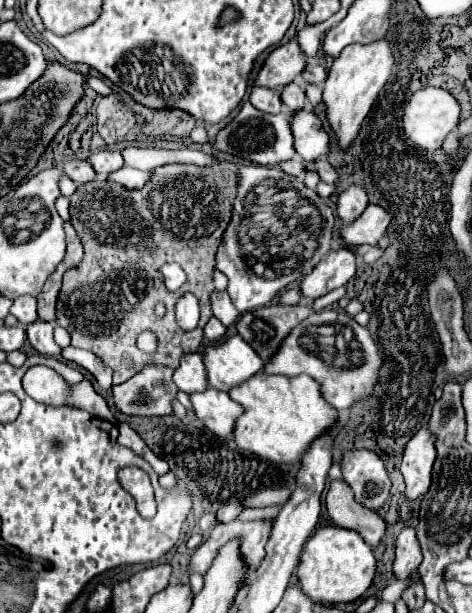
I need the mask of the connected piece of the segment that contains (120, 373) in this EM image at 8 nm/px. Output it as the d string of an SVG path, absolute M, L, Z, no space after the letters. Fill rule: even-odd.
M174 163L174 165L162 165L160 169L154 169L152 179L138 191L130 191L110 181L90 181L86 185L78 185L76 193L72 195L70 217L72 217L72 227L76 229L78 237L84 243L84 259L78 267L78 275L66 279L66 285L58 295L56 323L68 329L74 347L96 353L104 361L104 365L114 369L114 385L130 379L146 363L176 367L180 365L182 355L200 351L202 327L212 317L210 295L214 293L216 251L232 215L232 201L236 199L236 185L238 185L236 173L238 173L236 163L220 163L212 167L198 167L198 165L190 167L190 165ZM170 261L178 263L188 273L188 281L178 291L168 291L164 285L164 277L160 273L160 267ZM188 291L198 297L202 309L200 325L194 331L182 331L176 325L176 315L174 315L176 299ZM156 303L164 303L166 307L164 317L154 315ZM142 331L152 331L160 335L156 353L146 355L136 347L136 337ZM124 355L128 355L134 361L132 369L124 367L122 361Z

